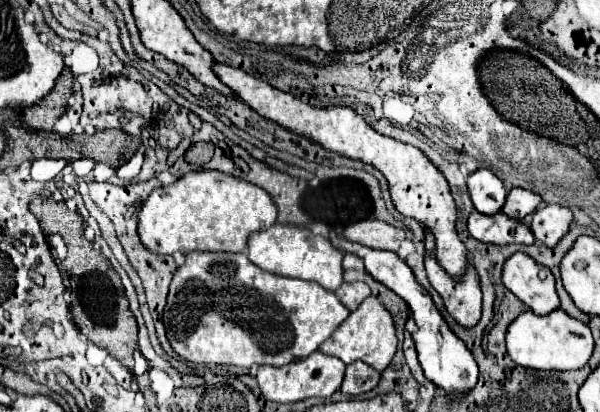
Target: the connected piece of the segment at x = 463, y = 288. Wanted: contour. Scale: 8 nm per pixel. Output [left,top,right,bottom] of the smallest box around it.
[424,231,482,327]

